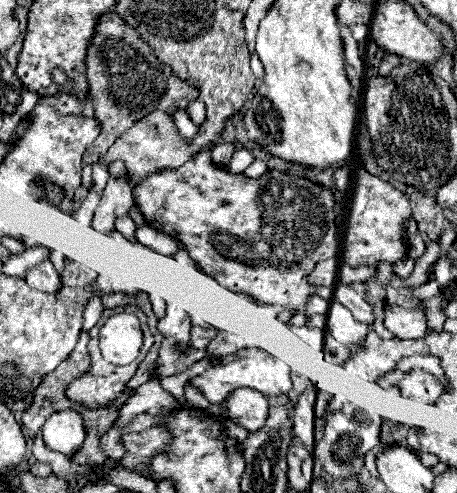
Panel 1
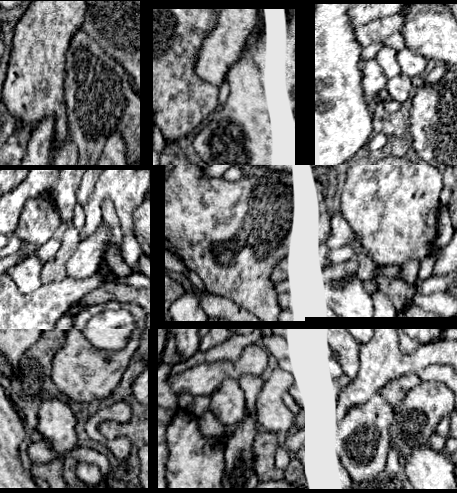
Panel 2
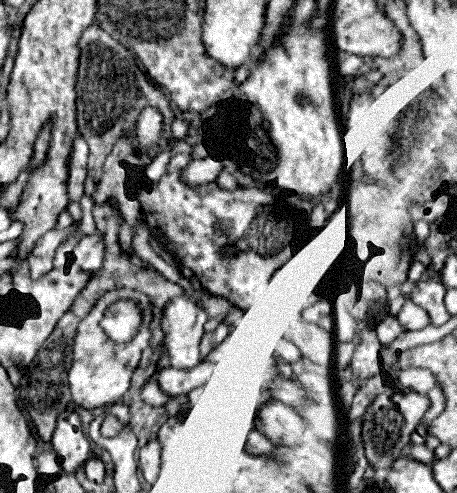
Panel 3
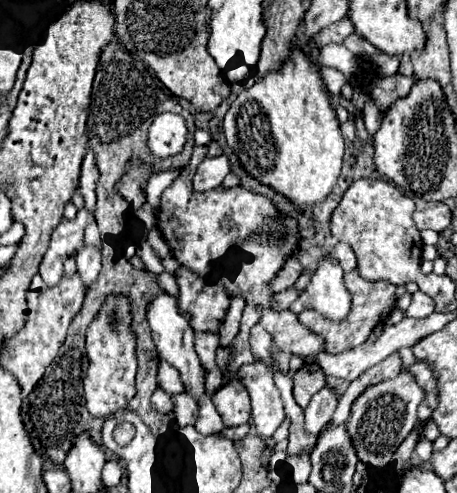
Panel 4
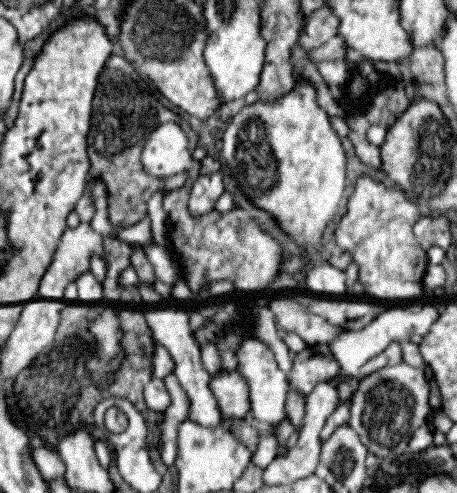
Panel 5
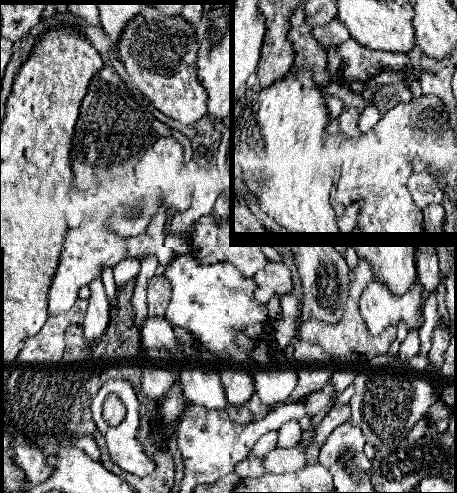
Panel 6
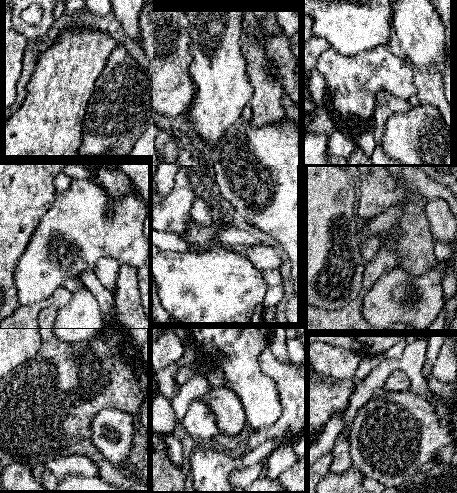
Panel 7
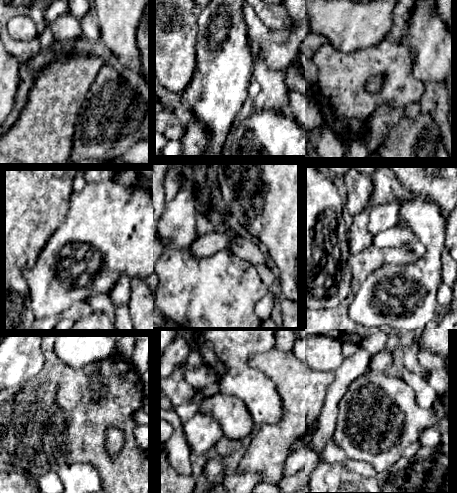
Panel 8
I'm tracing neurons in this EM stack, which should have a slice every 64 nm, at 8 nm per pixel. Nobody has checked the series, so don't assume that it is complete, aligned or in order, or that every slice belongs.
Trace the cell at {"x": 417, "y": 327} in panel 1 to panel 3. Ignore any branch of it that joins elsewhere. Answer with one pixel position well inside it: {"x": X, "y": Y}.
{"x": 389, "y": 330}

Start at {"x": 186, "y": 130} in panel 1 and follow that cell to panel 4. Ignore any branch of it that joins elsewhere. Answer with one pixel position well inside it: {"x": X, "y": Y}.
{"x": 163, "y": 179}

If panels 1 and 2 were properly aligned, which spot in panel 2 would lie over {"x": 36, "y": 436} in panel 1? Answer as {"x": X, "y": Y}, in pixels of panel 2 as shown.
{"x": 32, "y": 414}

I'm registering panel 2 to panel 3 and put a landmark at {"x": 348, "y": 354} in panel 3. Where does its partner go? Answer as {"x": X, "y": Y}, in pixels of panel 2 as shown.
{"x": 365, "y": 346}

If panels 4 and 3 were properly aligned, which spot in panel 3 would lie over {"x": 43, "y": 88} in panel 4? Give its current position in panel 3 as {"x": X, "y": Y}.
{"x": 32, "y": 78}

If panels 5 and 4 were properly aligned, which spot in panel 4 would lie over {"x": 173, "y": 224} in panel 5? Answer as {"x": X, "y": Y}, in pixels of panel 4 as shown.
{"x": 172, "y": 206}

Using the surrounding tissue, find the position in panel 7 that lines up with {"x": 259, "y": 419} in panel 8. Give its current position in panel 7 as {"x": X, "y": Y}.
{"x": 250, "y": 417}

